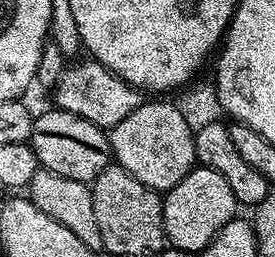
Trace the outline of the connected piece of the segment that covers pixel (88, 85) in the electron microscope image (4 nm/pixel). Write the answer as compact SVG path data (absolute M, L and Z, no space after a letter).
M85 60L67 65L60 80L52 87L54 94L53 105L64 112L72 112L76 116L84 116L84 120L92 120L92 124L109 128L120 124L124 116L132 116L136 108L140 108L144 101L143 91L129 86L120 76L116 76L108 68L98 62Z

